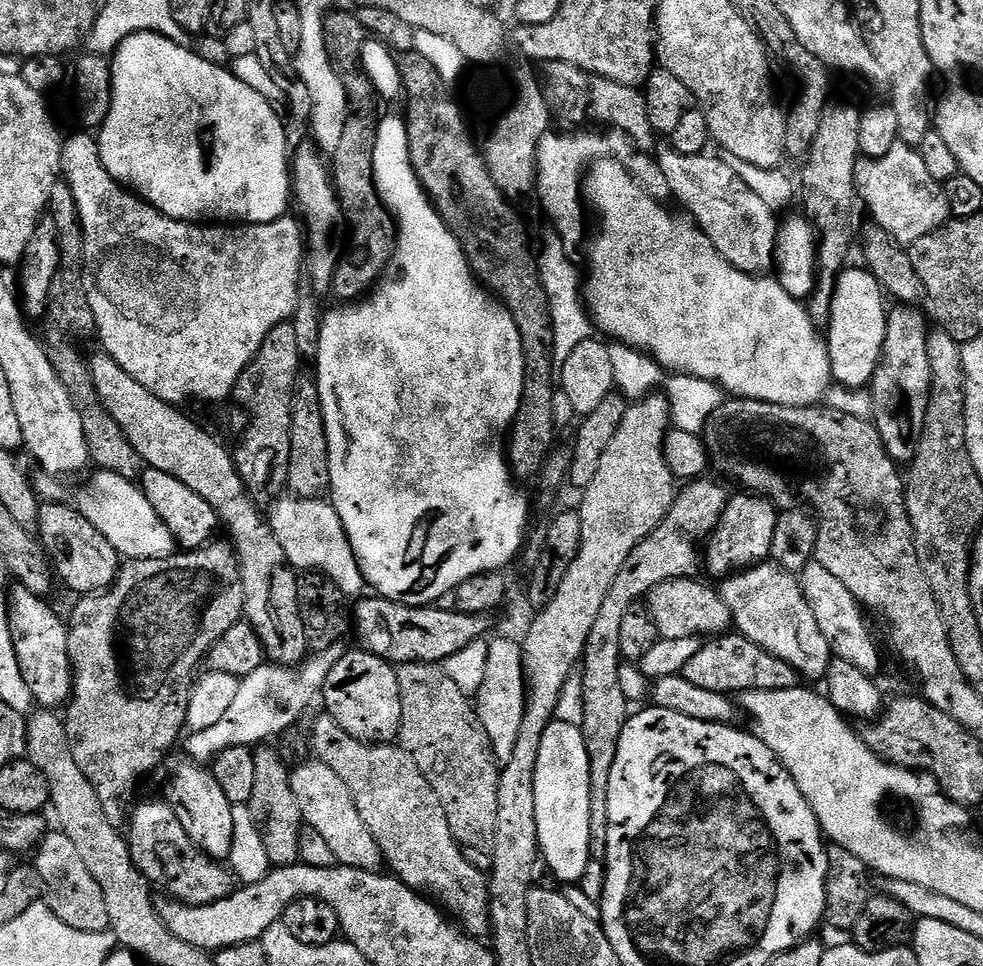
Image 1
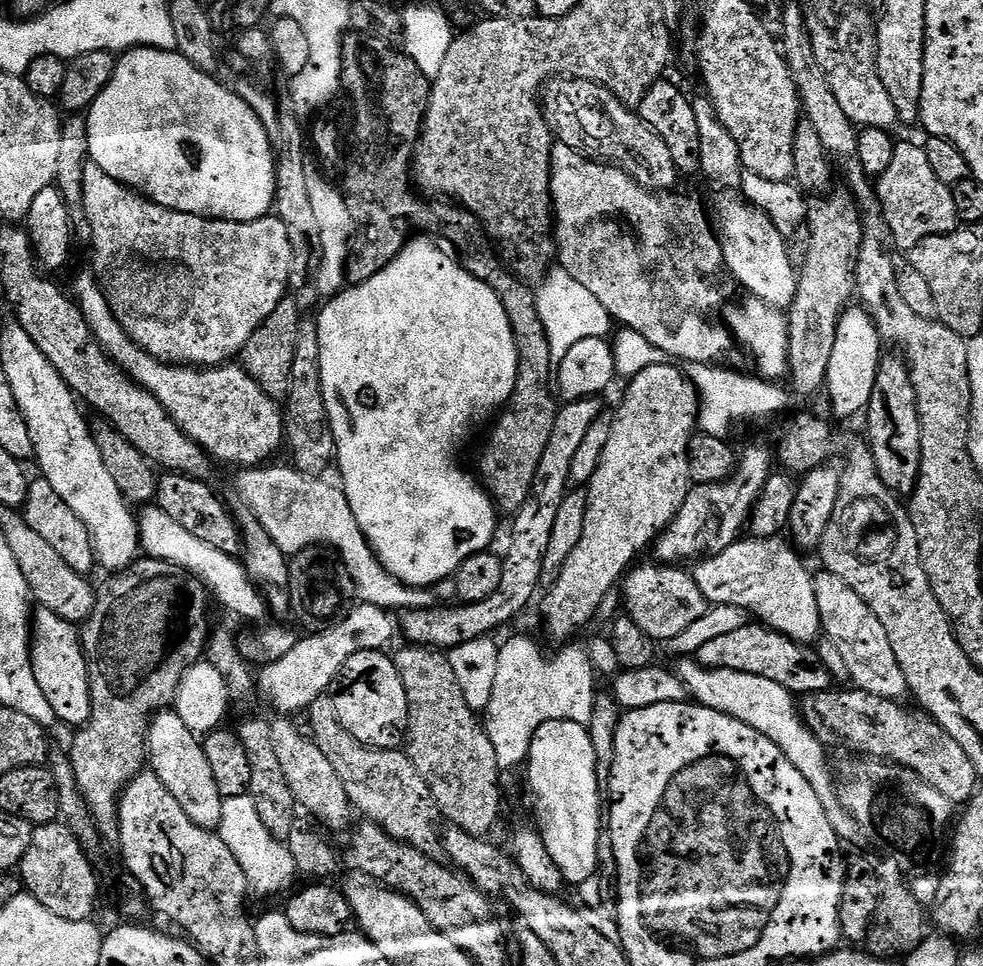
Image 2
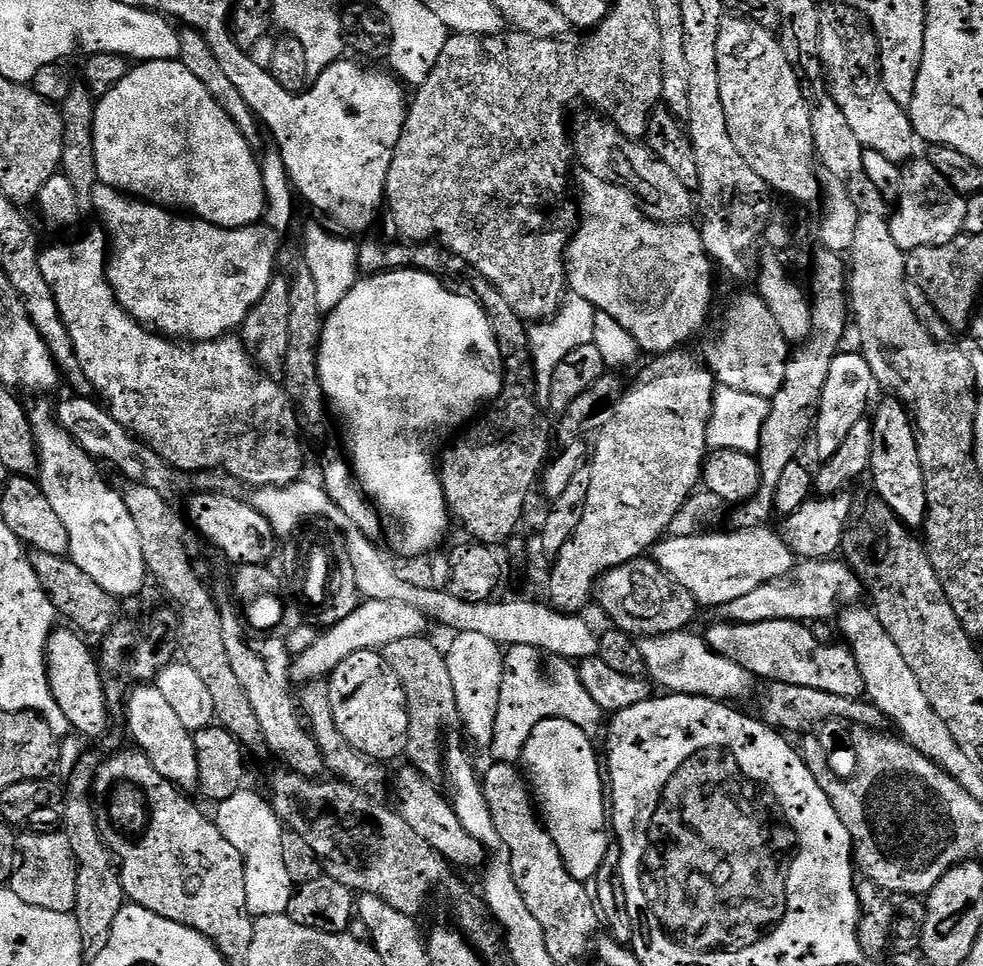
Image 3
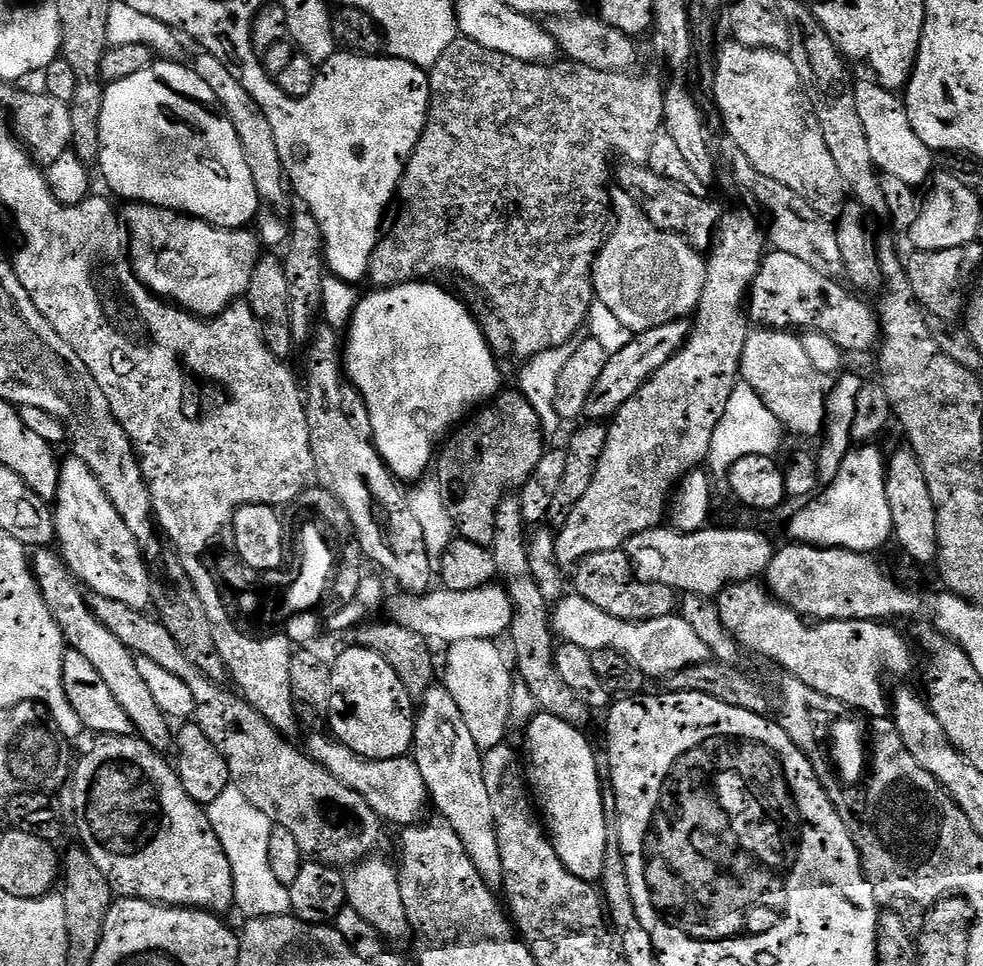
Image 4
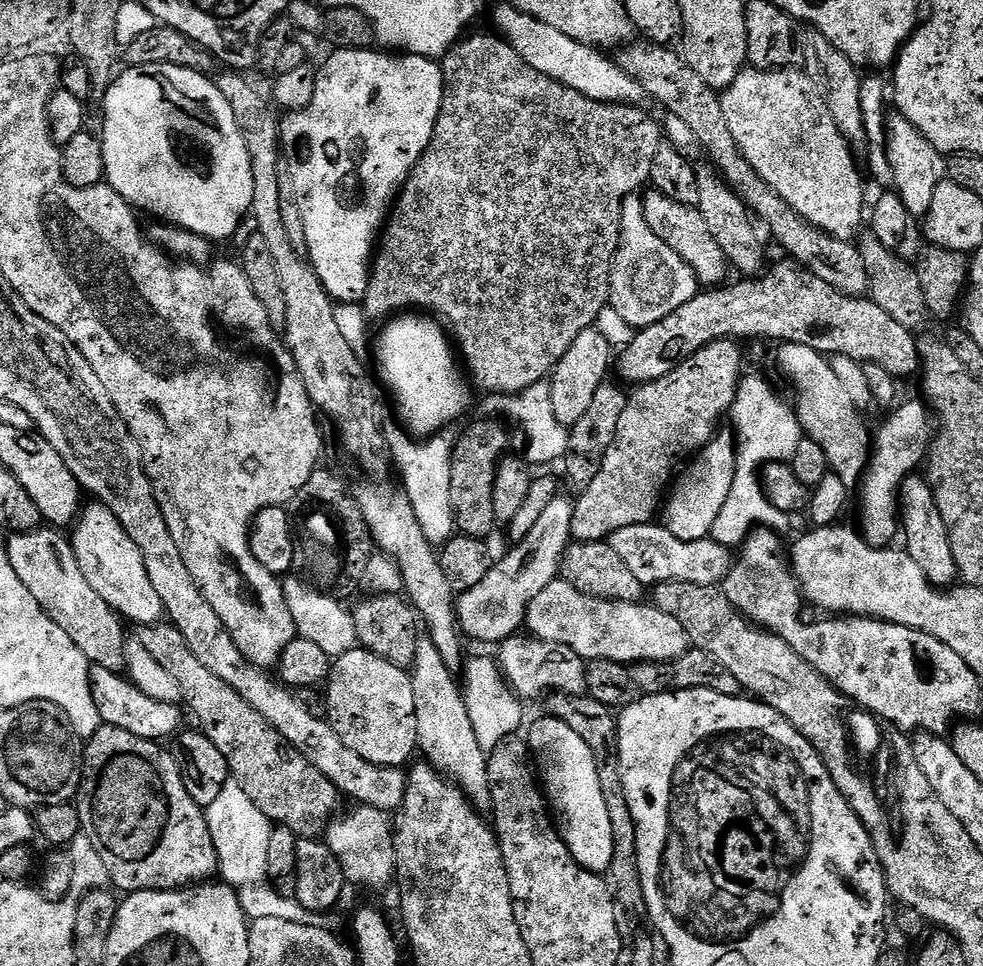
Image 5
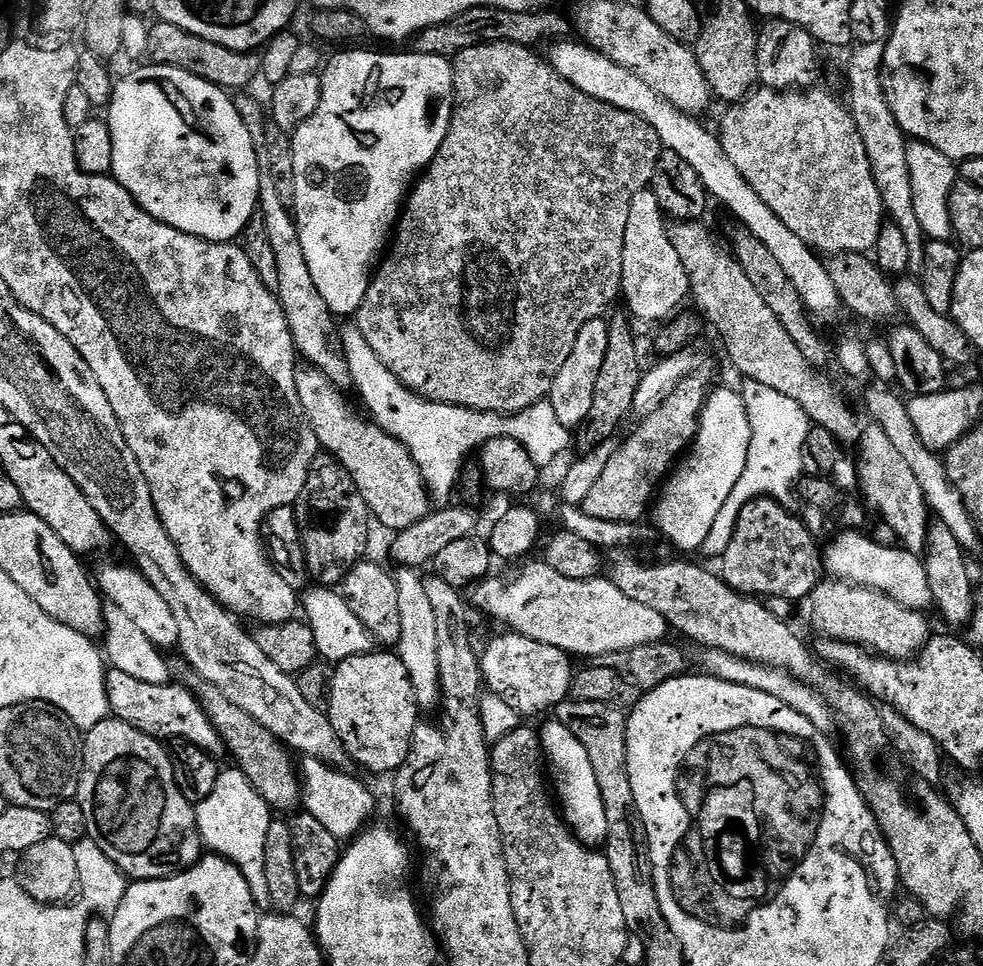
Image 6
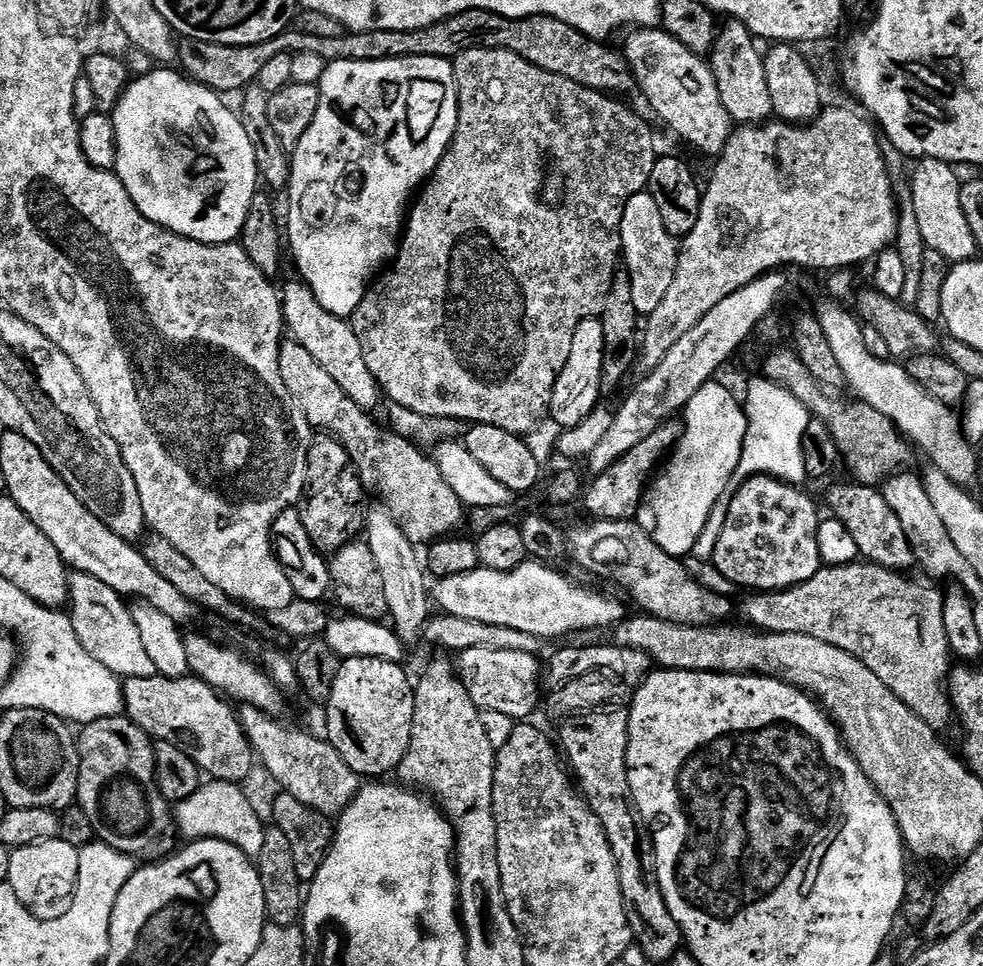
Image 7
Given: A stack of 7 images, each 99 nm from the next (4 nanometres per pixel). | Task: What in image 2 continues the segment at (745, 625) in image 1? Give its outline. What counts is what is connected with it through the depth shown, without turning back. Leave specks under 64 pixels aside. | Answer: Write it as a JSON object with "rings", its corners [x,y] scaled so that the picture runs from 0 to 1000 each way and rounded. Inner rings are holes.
{"rings":[[[754,557],[734,573],[707,585],[710,611],[721,626],[742,625],[764,636],[776,649],[793,654],[810,667],[826,669],[836,658],[832,619],[828,615],[827,593],[814,581],[815,575],[797,558]]]}

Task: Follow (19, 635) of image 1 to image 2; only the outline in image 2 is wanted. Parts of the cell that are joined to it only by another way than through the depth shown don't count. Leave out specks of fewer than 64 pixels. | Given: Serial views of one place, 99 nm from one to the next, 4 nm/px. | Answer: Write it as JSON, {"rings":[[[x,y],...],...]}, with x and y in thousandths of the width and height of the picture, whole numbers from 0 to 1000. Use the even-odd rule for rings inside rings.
{"rings":[[[38,628],[31,642],[31,678],[39,714],[43,714],[47,727],[51,727],[51,735],[55,735],[58,746],[62,751],[70,749],[73,756],[80,755],[92,743],[94,728],[92,727],[90,686],[85,680],[85,669],[81,666],[78,647],[67,644],[67,640],[59,640],[59,636],[51,631]]]}

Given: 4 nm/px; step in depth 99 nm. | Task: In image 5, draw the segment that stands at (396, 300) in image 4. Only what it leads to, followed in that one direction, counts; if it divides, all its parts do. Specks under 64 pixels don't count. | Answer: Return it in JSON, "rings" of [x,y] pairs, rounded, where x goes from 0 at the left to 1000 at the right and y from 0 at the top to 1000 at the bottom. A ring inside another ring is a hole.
{"rings":[[[431,325],[404,326],[388,339],[392,340],[387,344],[387,353],[384,356],[381,353],[380,356],[380,369],[383,364],[387,385],[391,388],[391,393],[395,396],[395,402],[399,405],[404,420],[407,421],[406,438],[423,453],[434,453],[451,448],[455,444],[452,442],[462,438],[476,422],[477,399],[470,388],[470,381],[466,376],[461,353],[458,351],[457,345],[443,330],[439,332],[434,329],[439,330]]]}

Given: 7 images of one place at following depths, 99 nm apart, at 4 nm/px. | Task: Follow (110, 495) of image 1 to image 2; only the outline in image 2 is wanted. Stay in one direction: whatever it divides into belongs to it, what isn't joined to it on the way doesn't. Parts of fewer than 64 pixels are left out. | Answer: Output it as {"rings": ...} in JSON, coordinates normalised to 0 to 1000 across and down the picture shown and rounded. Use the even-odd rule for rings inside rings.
{"rings":[[[151,524],[143,530],[146,531],[141,531],[140,534],[142,567],[150,579],[176,584],[192,592],[194,596],[200,596],[219,624],[221,621],[230,633],[237,634],[248,642],[269,644],[272,643],[269,641],[274,641],[275,635],[269,616],[260,610],[260,604],[252,596],[252,591],[241,577],[226,573],[226,569],[218,569],[214,561],[197,557],[197,553],[191,552],[187,545],[181,545],[181,540],[177,540],[177,536],[173,536],[173,532],[163,526]]]}

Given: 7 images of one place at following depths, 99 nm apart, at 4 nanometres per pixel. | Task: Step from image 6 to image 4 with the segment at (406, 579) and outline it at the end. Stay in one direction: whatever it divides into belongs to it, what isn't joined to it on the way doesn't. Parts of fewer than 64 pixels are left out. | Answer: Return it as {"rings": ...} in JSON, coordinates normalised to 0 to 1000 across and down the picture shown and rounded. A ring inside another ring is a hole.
{"rings":[[[440,710],[431,717],[429,732],[423,742],[423,769],[421,771],[421,786],[425,797],[429,797],[429,805],[433,805],[435,823],[447,844],[462,855],[462,859],[470,867],[478,888],[486,896],[493,911],[502,917],[513,914],[513,896],[511,884],[507,874],[503,839],[498,834],[498,821],[494,818],[494,805],[490,805],[491,782],[486,776],[486,768],[482,768],[474,743],[470,743],[470,735],[466,735],[465,728],[451,710]]]}

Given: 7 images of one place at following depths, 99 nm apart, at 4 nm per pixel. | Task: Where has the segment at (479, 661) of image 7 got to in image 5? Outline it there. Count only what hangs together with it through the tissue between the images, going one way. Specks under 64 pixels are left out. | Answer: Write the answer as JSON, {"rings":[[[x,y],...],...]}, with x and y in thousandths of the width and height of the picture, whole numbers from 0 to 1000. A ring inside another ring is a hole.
{"rings":[[[526,656],[510,663],[507,674],[509,674],[507,686],[513,705],[521,711],[521,715],[529,722],[530,726],[538,727],[537,725],[545,724],[548,726],[564,716],[575,716],[585,720],[597,717],[594,693],[596,684],[588,677],[584,677],[580,669],[547,663],[540,656]]]}

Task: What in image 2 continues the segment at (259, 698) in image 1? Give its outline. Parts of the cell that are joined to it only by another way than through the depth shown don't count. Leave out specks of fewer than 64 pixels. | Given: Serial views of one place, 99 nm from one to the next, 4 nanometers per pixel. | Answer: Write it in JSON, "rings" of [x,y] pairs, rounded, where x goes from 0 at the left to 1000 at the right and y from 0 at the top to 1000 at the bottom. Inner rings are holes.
{"rings":[[[363,624],[352,641],[344,644],[344,648],[302,661],[295,677],[283,681],[283,685],[268,688],[262,696],[262,716],[266,716],[285,736],[282,738],[298,739],[313,734],[322,723],[331,719],[339,711],[347,689],[359,677],[388,674],[404,654],[405,646],[398,633]]]}

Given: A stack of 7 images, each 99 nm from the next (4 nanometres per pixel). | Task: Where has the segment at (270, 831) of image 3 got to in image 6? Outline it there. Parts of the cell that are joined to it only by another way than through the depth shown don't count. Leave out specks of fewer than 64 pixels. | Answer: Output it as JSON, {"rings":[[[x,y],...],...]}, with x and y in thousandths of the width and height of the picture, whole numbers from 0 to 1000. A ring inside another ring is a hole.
{"rings":[[[233,796],[225,798],[214,825],[198,835],[199,857],[202,859],[204,873],[215,883],[234,891],[243,900],[251,911],[261,939],[269,940],[274,937],[270,901],[271,866],[279,843],[244,796]]]}

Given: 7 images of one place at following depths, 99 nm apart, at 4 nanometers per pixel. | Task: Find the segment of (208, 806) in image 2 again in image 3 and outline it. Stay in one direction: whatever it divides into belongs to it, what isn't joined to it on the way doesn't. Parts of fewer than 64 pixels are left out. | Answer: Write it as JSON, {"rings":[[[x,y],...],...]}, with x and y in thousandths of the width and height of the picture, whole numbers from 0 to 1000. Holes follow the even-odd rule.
{"rings":[[[148,706],[137,713],[130,725],[130,758],[139,775],[153,785],[153,793],[165,801],[173,811],[188,821],[195,822],[202,817],[201,776],[197,776],[197,761],[185,752],[181,738],[173,732],[173,727],[161,714],[158,707]]]}

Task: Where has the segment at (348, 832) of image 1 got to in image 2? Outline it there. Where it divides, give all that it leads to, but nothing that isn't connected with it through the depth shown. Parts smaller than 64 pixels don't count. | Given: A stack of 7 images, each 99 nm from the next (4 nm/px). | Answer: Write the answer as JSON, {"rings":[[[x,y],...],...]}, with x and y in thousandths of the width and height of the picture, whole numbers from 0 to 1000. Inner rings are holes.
{"rings":[[[281,744],[285,745],[276,746],[275,768],[279,768],[283,790],[287,793],[287,801],[291,801],[291,810],[295,814],[297,825],[308,840],[310,836],[318,845],[316,848],[322,854],[331,853],[338,861],[348,860],[354,852],[355,854],[359,852],[358,845],[360,846],[360,837],[354,828],[352,814],[348,814],[340,793],[336,793],[332,781],[323,776],[318,766],[305,762],[296,744]]]}

